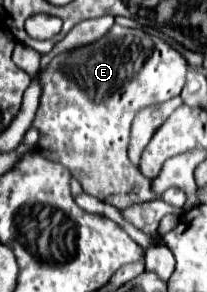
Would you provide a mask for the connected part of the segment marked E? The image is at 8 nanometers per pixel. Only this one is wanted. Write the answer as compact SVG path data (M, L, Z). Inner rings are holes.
M117 24L95 44L57 56L39 74L43 96L33 124L41 134L39 152L65 164L87 194L119 210L161 198L127 156L131 122L139 110L179 96L187 70L187 60L173 46ZM69 154L77 158L71 162Z

